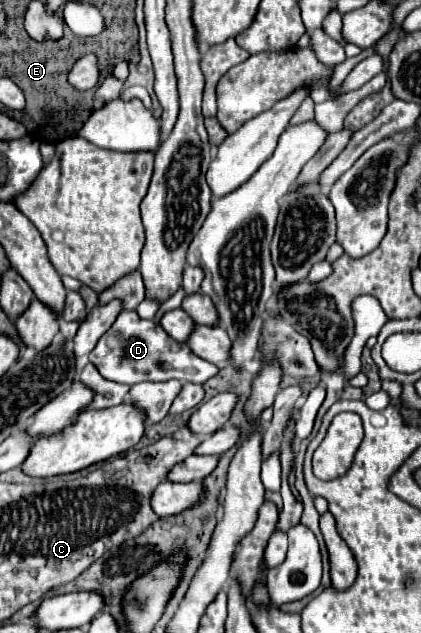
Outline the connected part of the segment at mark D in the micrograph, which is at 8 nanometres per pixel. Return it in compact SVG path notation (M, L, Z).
M122 310L118 314L118 318L110 326L108 334L104 338L100 338L98 348L102 348L102 352L106 352L106 354L90 354L88 356L90 362L100 370L100 374L104 378L110 378L114 382L122 382L128 386L144 382L144 380L164 382L170 378L202 384L208 378L212 378L214 374L218 374L218 368L210 362L204 362L196 354L192 354L188 344L180 344L180 342L172 340L160 326L156 332L156 324L152 320L142 320L136 312L128 312L128 310Z

